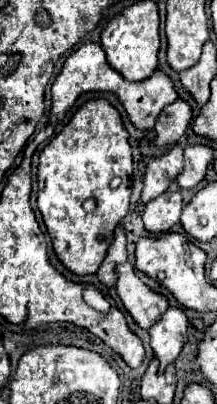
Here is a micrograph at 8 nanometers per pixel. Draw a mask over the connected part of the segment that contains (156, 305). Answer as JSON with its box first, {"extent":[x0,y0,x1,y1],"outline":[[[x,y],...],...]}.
{"extent":[116,262,168,330],"outline":[[[130,262],[120,264],[120,268],[116,268],[116,272],[118,272],[116,292],[122,300],[122,304],[132,314],[132,318],[144,330],[148,330],[166,312],[168,298],[164,294],[154,292],[148,284],[144,284]]]}

